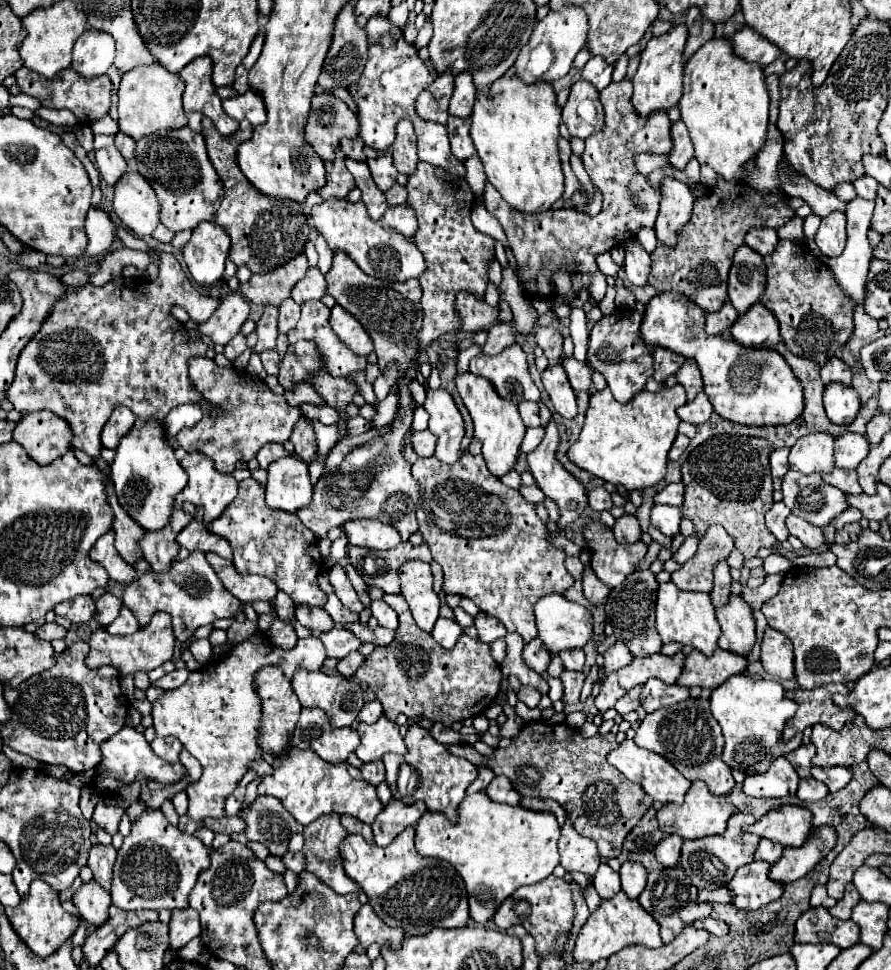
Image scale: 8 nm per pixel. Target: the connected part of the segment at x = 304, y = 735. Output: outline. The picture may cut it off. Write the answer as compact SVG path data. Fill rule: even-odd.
M302 708L292 744L302 750L314 750L328 762L342 762L356 750L360 736L354 728L334 728L324 710Z

